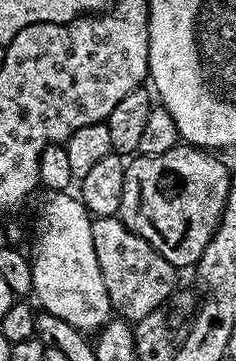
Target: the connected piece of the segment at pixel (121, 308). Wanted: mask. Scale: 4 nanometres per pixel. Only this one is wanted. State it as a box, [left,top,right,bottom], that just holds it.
[91,216,177,320]

